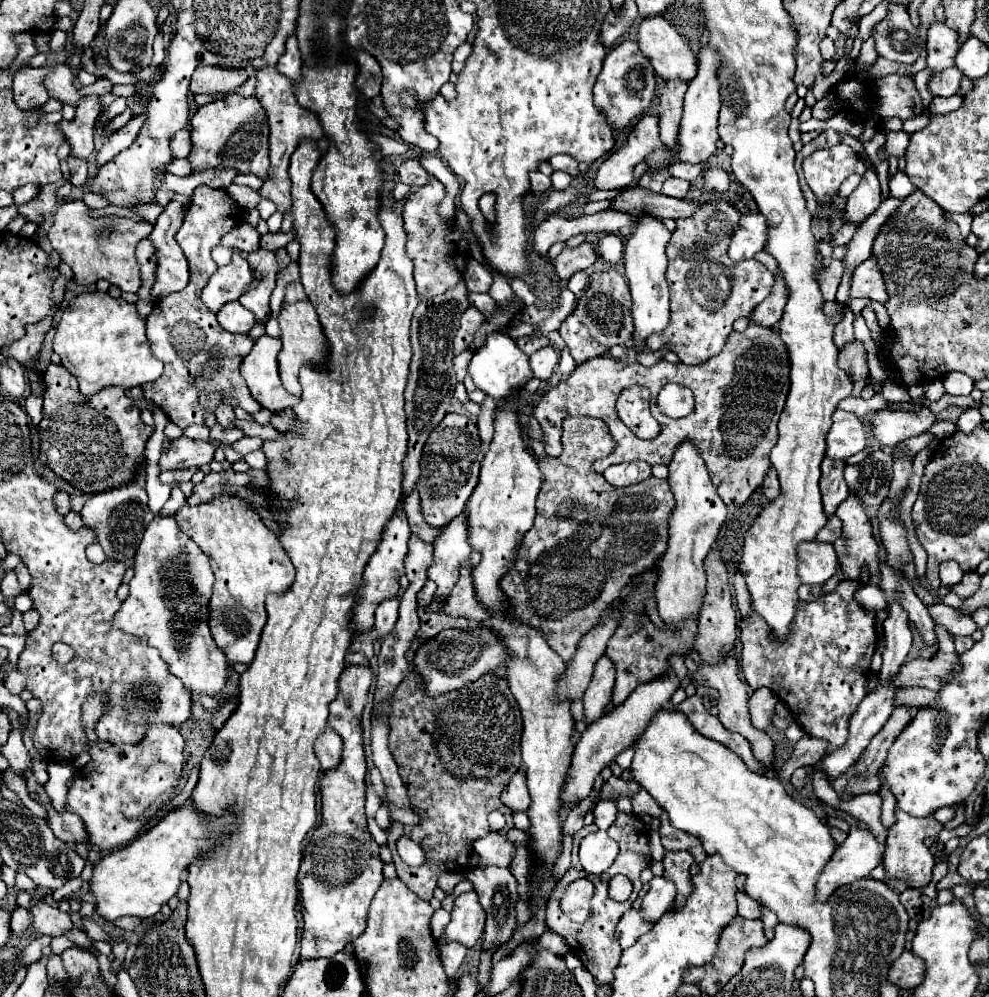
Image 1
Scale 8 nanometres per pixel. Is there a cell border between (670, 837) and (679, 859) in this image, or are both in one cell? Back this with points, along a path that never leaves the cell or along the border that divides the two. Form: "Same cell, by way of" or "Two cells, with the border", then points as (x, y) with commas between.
Two cells, with the border (666, 850), (687, 850), (695, 858), (695, 863)

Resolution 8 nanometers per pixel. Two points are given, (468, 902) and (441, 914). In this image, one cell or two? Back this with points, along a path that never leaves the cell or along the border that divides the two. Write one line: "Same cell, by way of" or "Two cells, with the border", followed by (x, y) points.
Two cells, with the border (438, 942), (439, 937), (441, 937), (441, 935), (443, 935), (443, 931), (445, 931), (445, 927), (447, 927), (449, 921), (451, 921), (451, 912)

